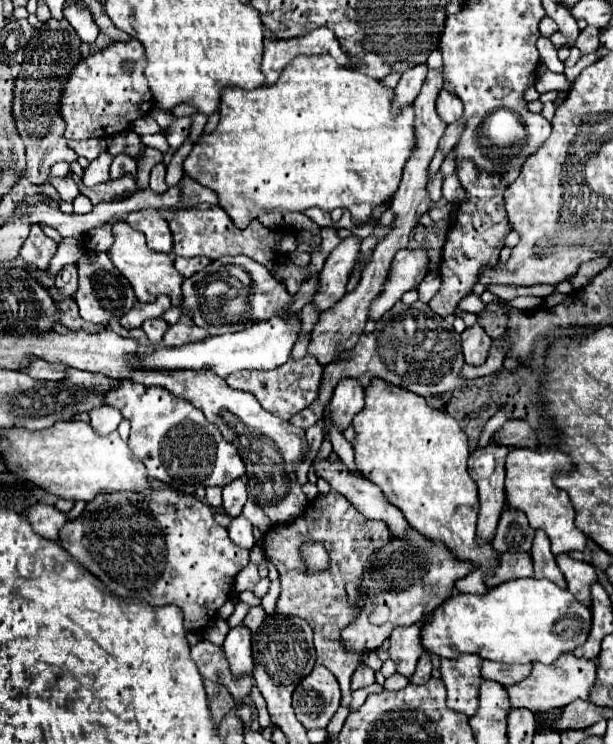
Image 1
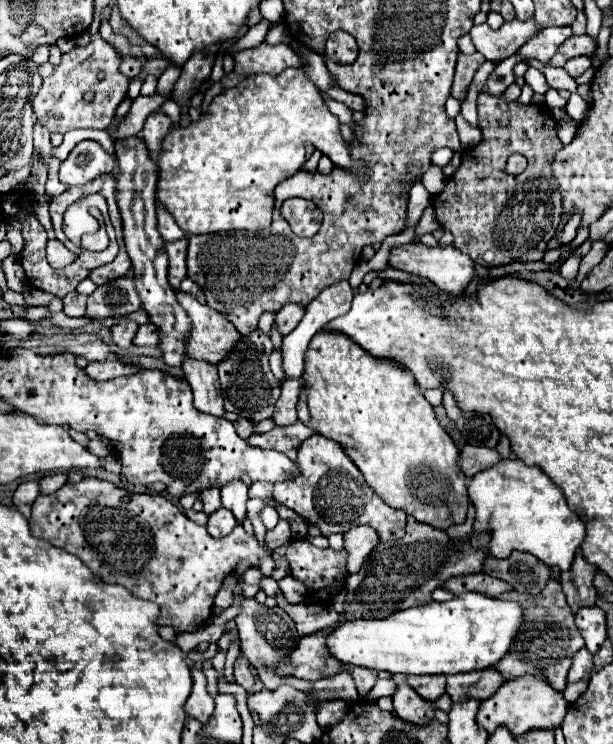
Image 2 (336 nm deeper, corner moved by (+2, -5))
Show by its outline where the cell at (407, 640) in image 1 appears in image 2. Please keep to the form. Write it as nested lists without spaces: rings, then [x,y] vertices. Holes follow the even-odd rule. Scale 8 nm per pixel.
[[[409,684],[397,686],[393,694],[393,708],[395,714],[401,716],[403,720],[417,722],[417,724],[427,724],[429,720],[435,718],[431,704],[425,702]]]

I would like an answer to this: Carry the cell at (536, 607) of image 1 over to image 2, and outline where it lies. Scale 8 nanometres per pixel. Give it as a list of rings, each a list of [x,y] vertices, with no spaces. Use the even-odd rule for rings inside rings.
[[[463,592],[449,602],[429,602],[425,606],[409,608],[405,612],[395,612],[385,620],[353,620],[351,624],[339,624],[335,632],[327,638],[327,646],[331,654],[353,666],[365,666],[371,670],[385,672],[401,672],[401,674],[461,674],[473,670],[485,670],[497,664],[505,654],[509,654],[509,646],[513,646],[517,634],[521,632],[521,624],[525,618],[525,610],[515,600],[499,600],[479,592]]]

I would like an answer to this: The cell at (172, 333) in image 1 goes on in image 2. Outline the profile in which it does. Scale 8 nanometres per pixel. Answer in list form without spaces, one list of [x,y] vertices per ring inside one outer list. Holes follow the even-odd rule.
[[[191,356],[183,358],[181,364],[185,372],[185,380],[191,384],[193,396],[195,396],[195,408],[213,414],[213,416],[223,416],[223,400],[221,400],[221,386],[219,386],[219,376],[217,376],[217,366],[205,362],[205,360],[195,360]]]

